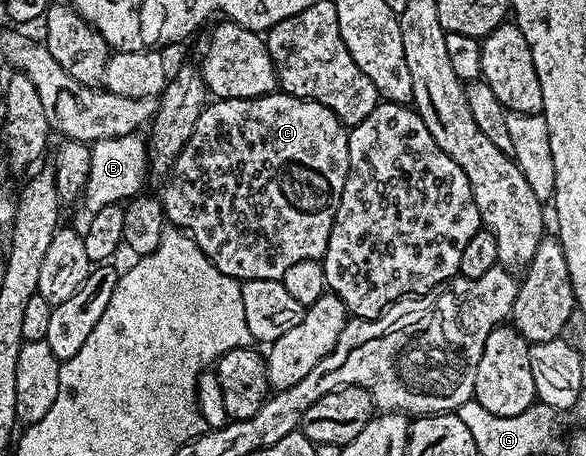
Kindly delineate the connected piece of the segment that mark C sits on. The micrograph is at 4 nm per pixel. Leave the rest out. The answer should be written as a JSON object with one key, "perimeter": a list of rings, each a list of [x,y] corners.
{"perimeter":[[[270,93],[260,95],[257,99],[217,99],[206,106],[205,112],[195,125],[195,133],[191,133],[191,141],[187,141],[179,157],[173,162],[173,169],[164,180],[165,192],[159,195],[165,218],[172,226],[192,237],[195,245],[199,245],[202,253],[211,262],[231,278],[244,281],[246,279],[279,279],[291,265],[299,261],[312,259],[324,260],[327,241],[331,237],[333,222],[343,197],[343,185],[349,172],[349,131],[344,123],[340,123],[323,105],[310,99],[296,99],[293,95]]]}

